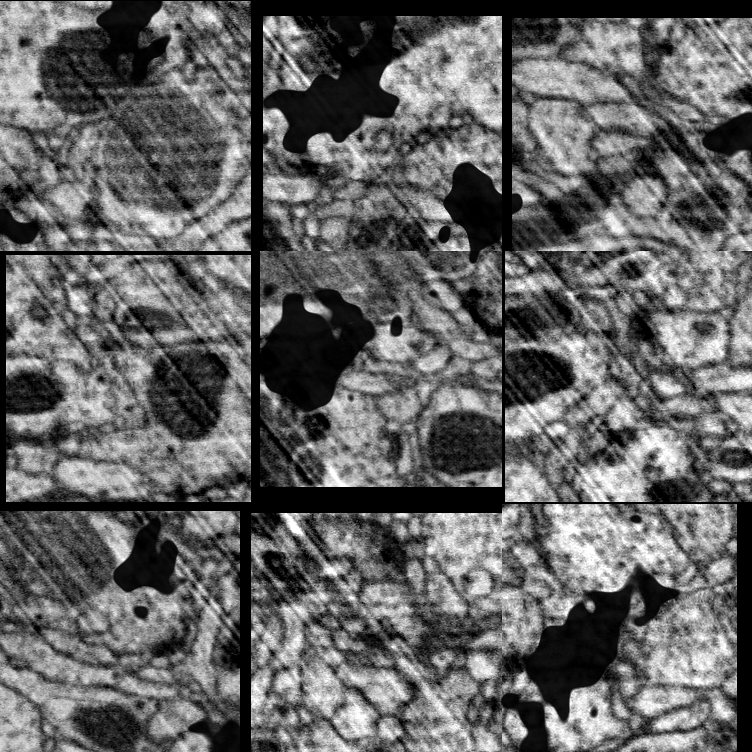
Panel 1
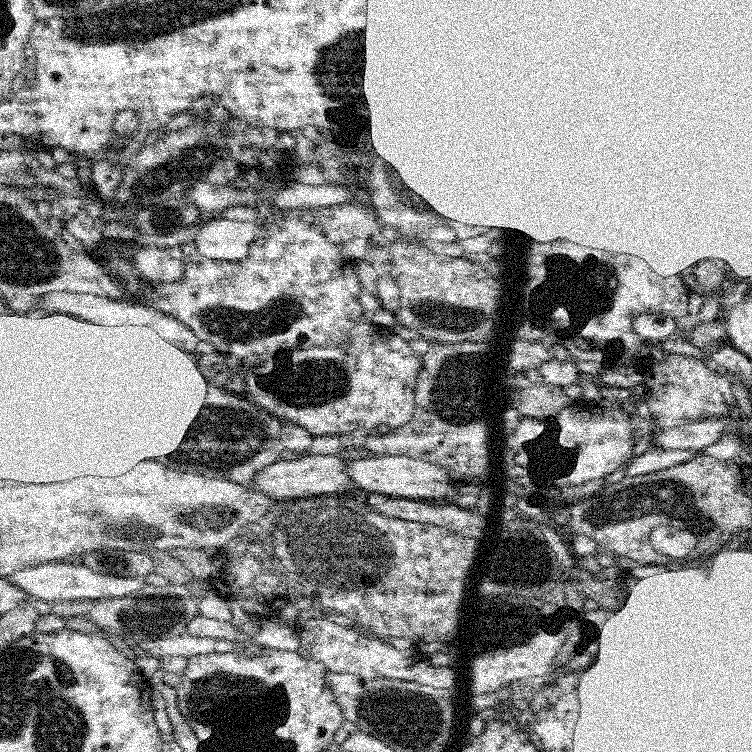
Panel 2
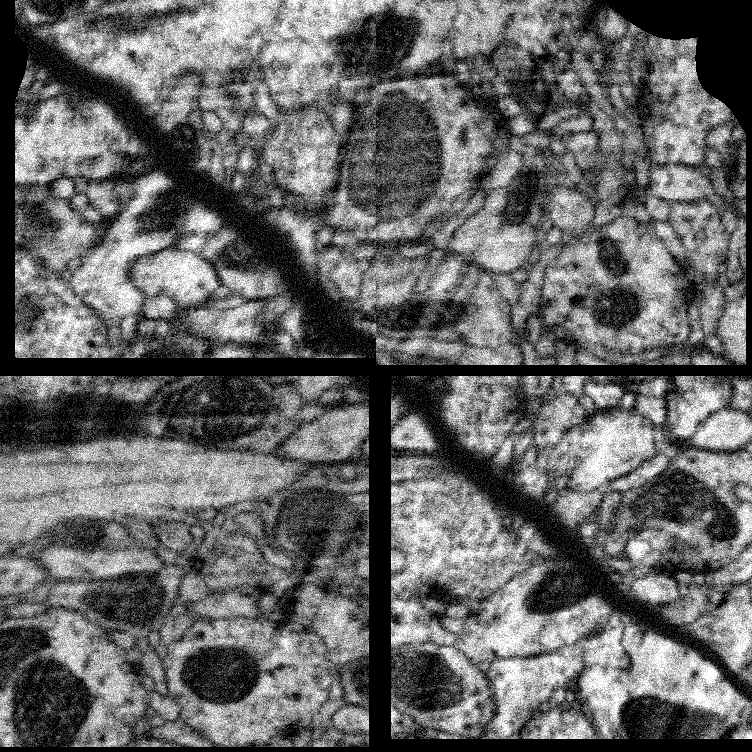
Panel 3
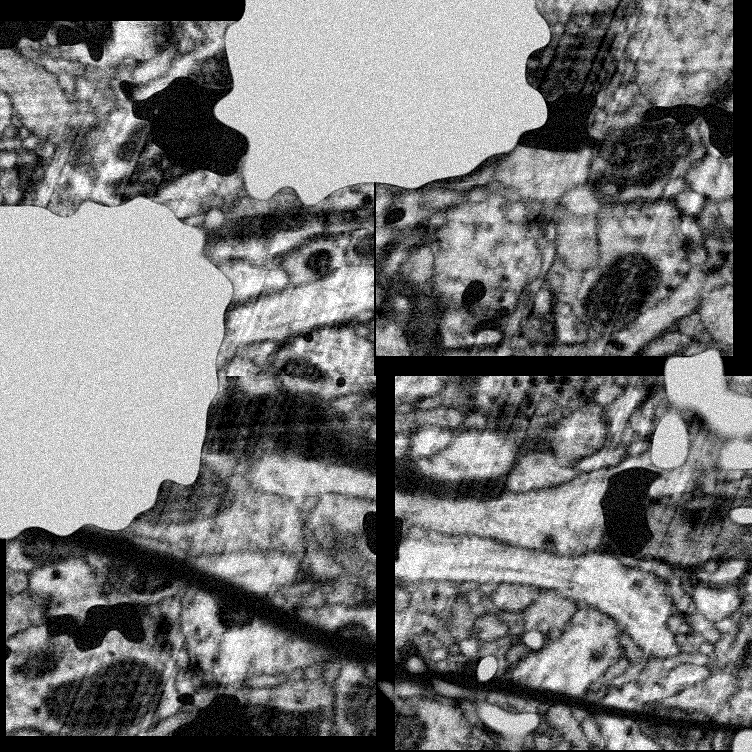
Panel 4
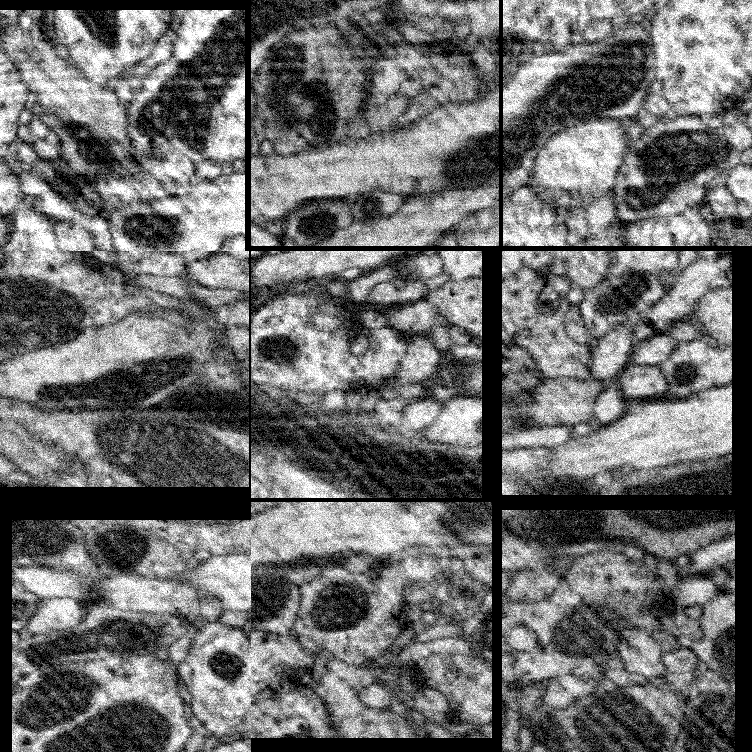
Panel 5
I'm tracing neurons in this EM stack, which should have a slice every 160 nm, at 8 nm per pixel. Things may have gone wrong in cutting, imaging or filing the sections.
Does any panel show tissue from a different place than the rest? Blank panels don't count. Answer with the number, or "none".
none

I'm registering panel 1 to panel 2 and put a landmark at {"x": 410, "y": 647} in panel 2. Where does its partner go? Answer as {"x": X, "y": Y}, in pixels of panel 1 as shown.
{"x": 122, "y": 653}

